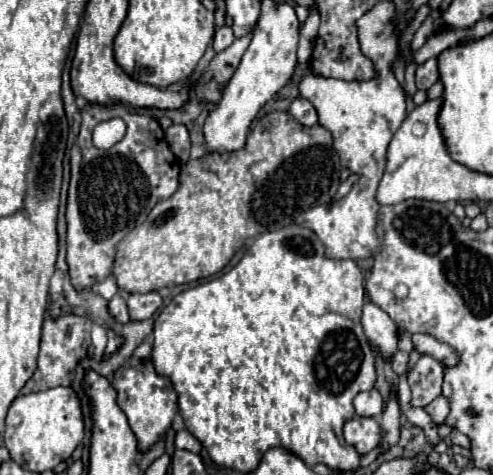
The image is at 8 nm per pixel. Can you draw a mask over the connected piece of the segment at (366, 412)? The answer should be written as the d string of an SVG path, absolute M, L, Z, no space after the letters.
M373 388L373 390L367 390L367 392L359 392L353 400L353 406L355 406L355 414L357 416L373 416L373 418L379 418L381 412L383 412L383 400L381 400L381 394Z

